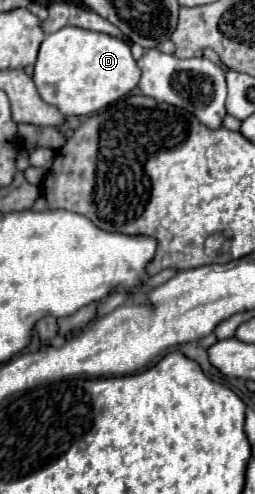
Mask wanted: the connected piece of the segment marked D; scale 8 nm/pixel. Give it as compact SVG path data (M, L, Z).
M63 27L49 33L41 43L33 83L45 103L55 105L65 117L89 115L129 93L139 83L141 71L131 55L129 43L105 33L79 27Z

